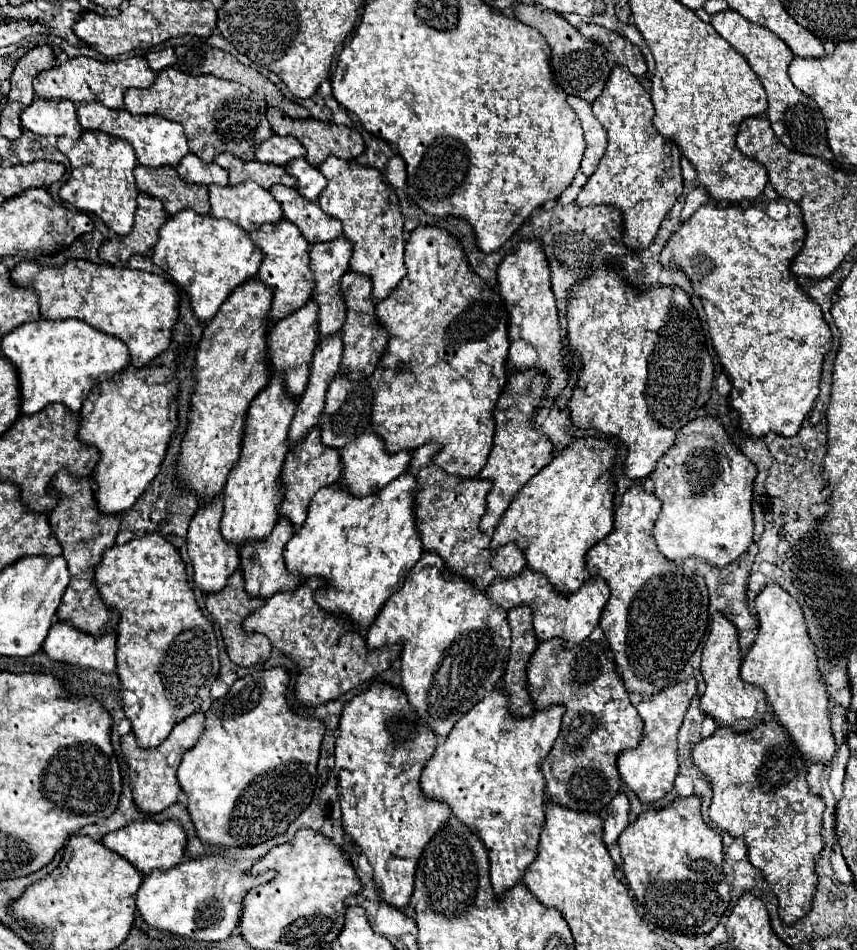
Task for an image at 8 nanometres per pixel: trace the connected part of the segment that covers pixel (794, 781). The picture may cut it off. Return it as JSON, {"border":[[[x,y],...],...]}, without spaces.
{"border":[[[768,718],[766,722],[756,726],[756,730],[744,734],[732,734],[730,730],[716,728],[710,738],[704,738],[694,746],[692,760],[702,776],[710,782],[710,788],[714,792],[708,808],[708,816],[714,828],[728,832],[732,838],[744,838],[752,866],[764,874],[768,886],[778,898],[778,912],[782,922],[794,924],[798,918],[804,918],[818,888],[816,860],[824,850],[822,812],[826,808],[820,798],[810,794],[804,758],[800,758],[800,754],[792,750],[792,744],[788,742],[788,738],[784,738],[784,730],[780,730],[780,726],[776,726],[772,718]]]}

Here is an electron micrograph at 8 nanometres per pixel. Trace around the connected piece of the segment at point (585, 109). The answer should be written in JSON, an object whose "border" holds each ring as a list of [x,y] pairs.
{"border":[[[568,96],[568,104],[576,112],[576,116],[580,118],[582,128],[584,128],[584,138],[586,138],[586,152],[584,152],[584,160],[582,160],[580,170],[586,176],[592,176],[594,170],[598,168],[604,152],[606,152],[606,130],[592,114],[592,108],[588,102],[584,102],[576,96]]]}

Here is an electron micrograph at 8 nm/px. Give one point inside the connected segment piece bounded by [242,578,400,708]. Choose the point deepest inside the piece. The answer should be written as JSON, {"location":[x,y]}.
{"location":[332,659]}

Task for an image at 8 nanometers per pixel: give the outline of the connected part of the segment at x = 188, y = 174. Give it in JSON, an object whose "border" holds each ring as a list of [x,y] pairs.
{"border":[[[188,154],[182,158],[182,162],[178,166],[178,174],[184,182],[190,182],[190,184],[228,186],[228,172],[224,168],[220,168],[216,162],[212,162],[212,164],[202,162],[196,154]]]}

